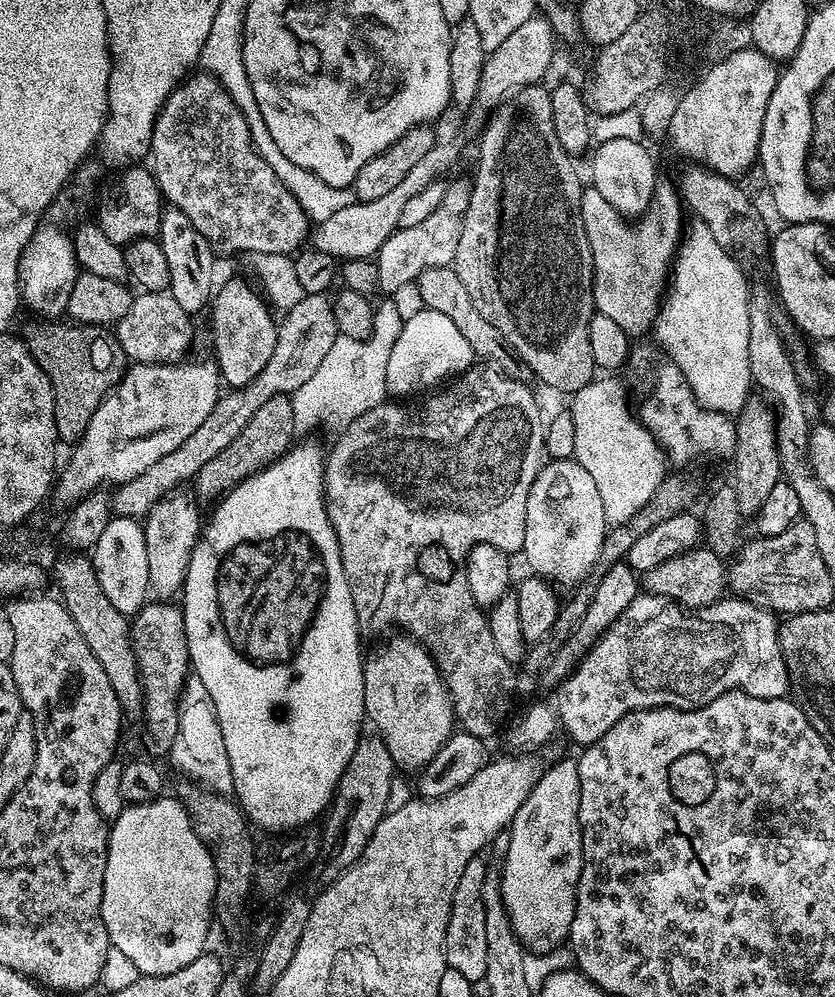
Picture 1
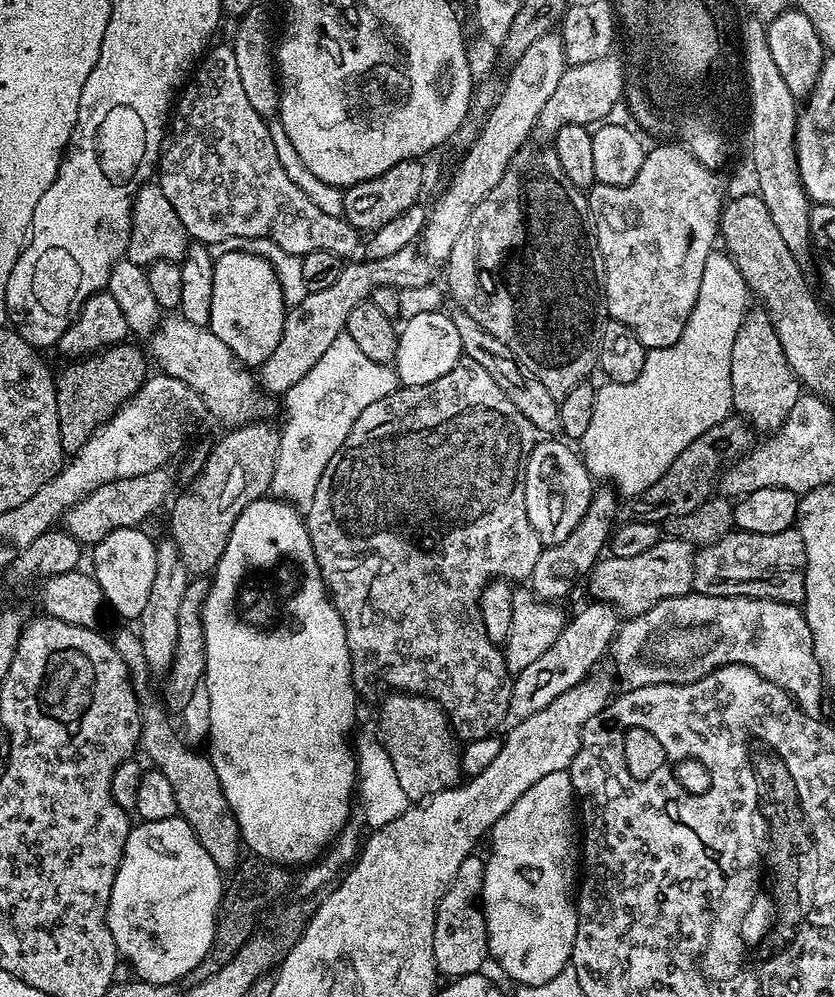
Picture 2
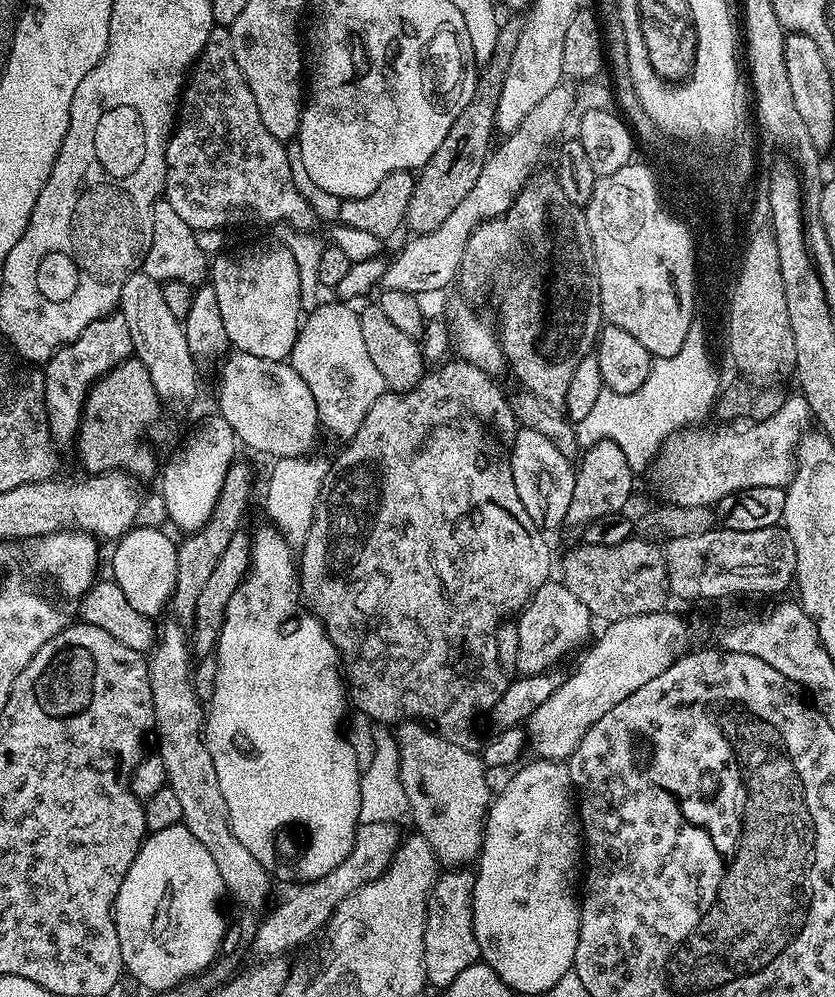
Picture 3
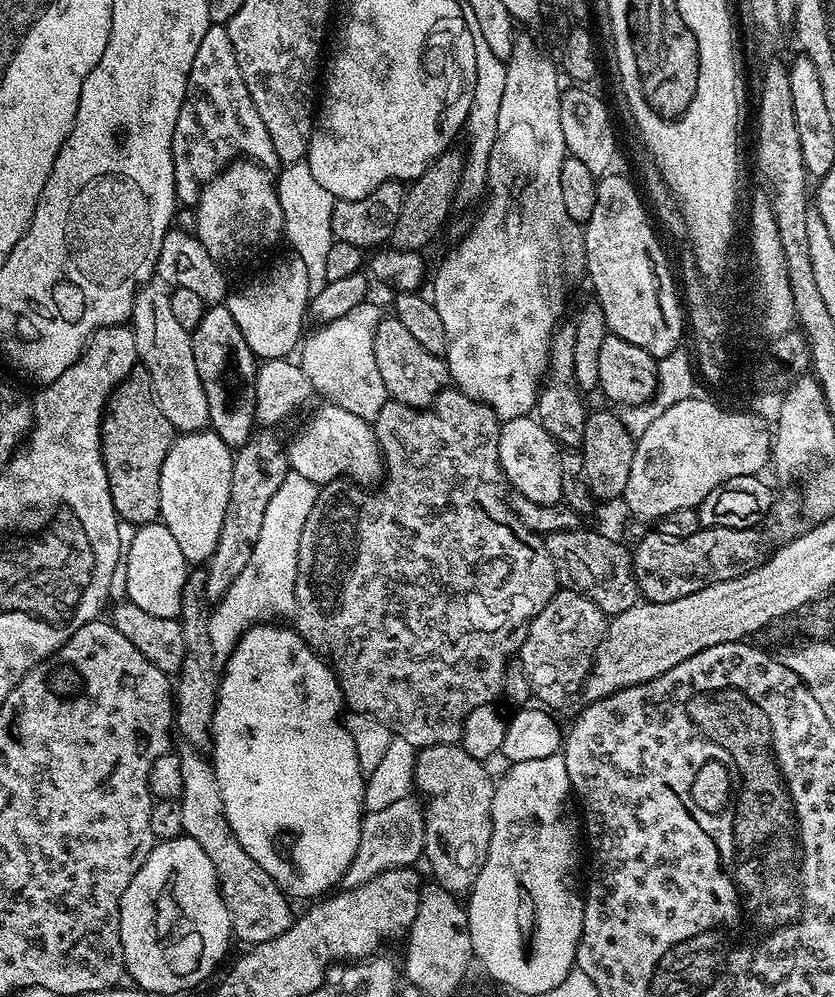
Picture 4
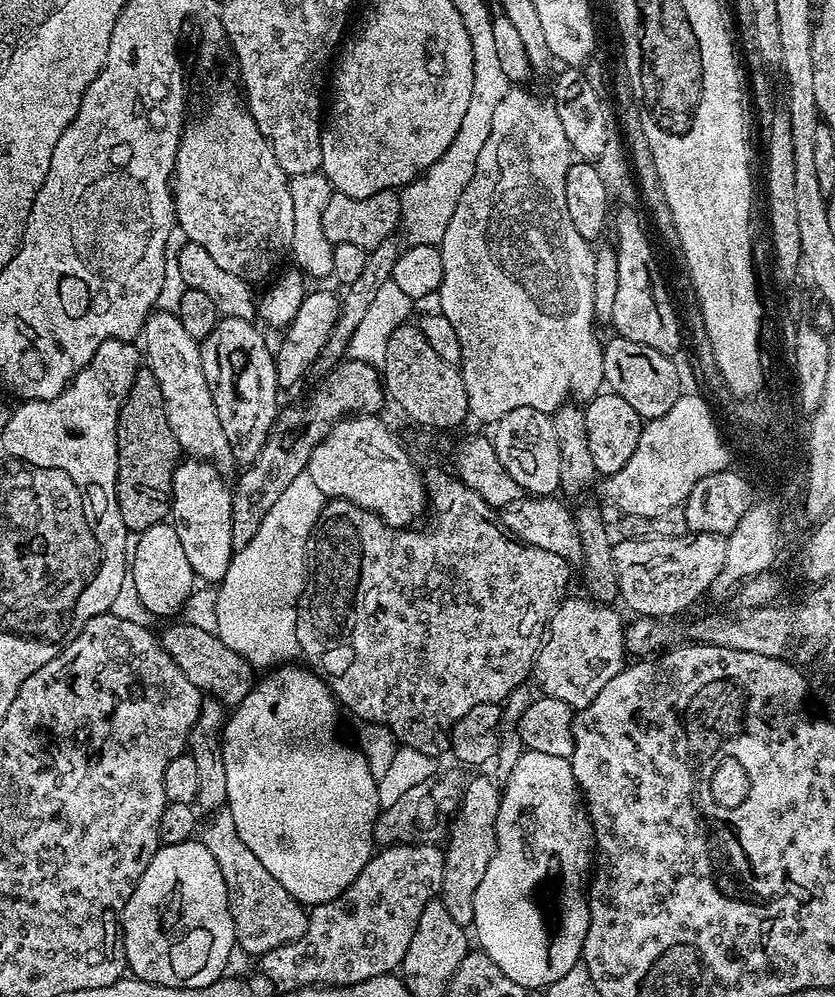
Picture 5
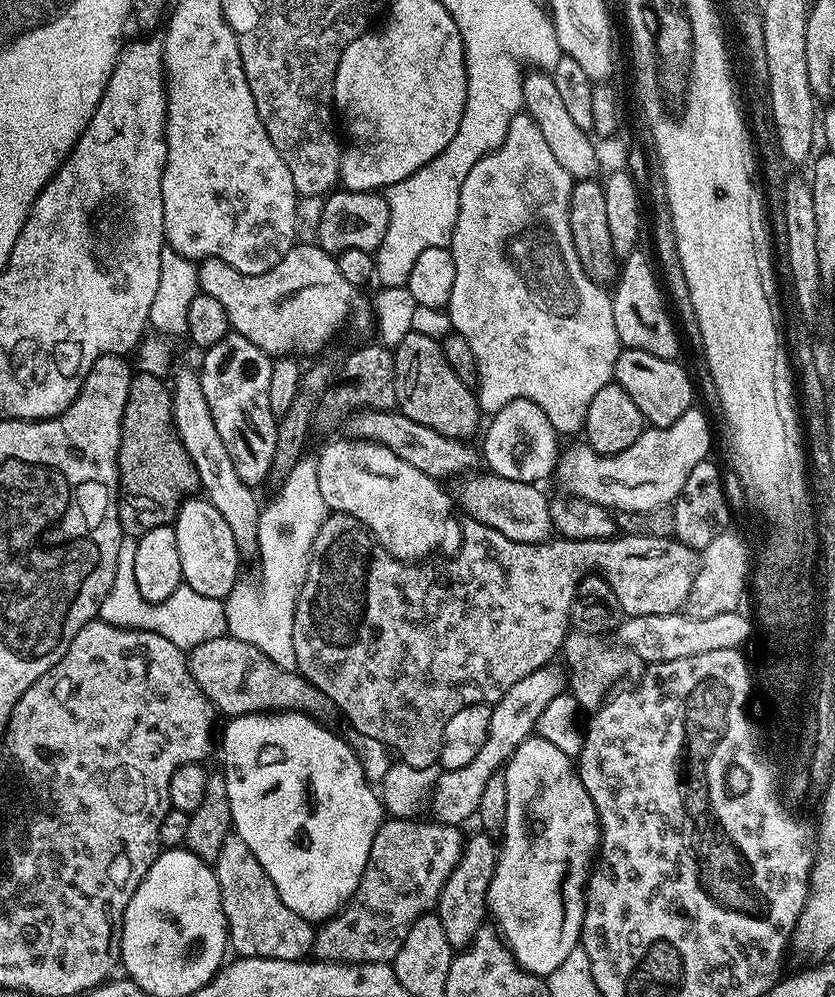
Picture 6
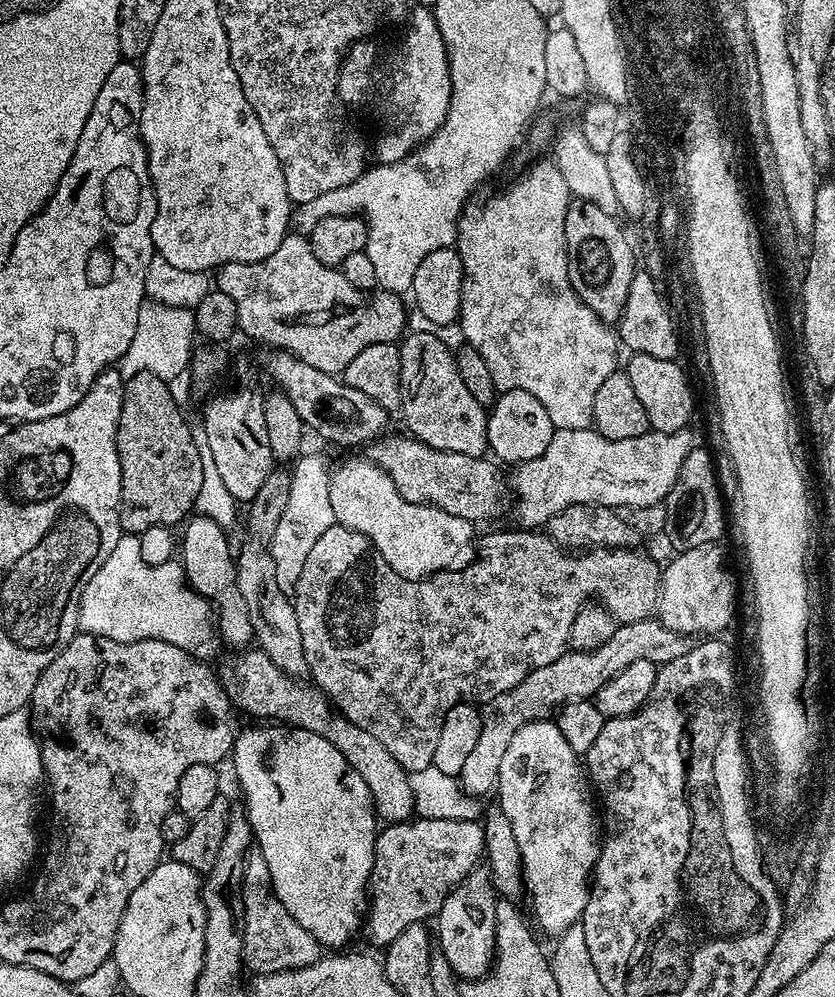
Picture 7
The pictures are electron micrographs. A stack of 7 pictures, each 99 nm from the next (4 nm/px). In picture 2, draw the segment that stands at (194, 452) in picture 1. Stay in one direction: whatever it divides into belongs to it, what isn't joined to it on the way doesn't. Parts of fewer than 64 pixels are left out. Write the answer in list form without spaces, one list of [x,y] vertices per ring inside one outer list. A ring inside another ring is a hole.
[[[412,246],[398,250],[398,254],[390,254],[386,258],[361,260],[361,264],[345,263],[334,286],[309,292],[302,302],[287,309],[284,327],[278,332],[274,354],[270,354],[270,358],[259,365],[258,380],[263,391],[265,388],[268,392],[285,394],[299,379],[306,377],[322,358],[322,354],[325,354],[334,340],[344,332],[344,323],[350,310],[354,310],[358,302],[369,299],[372,289],[382,286],[390,286],[397,290],[424,288],[436,276],[435,270],[432,269],[435,268],[433,261]],[[167,467],[156,468],[153,472],[138,474],[134,478],[122,478],[121,480],[115,480],[109,484],[98,486],[85,500],[80,500],[74,507],[64,513],[62,517],[63,527],[75,540],[80,541],[81,545],[84,546],[95,546],[102,538],[106,538],[106,534],[110,534],[119,528],[141,527],[145,523],[143,520],[150,519],[164,503],[165,507],[173,495],[174,480],[168,471]]]

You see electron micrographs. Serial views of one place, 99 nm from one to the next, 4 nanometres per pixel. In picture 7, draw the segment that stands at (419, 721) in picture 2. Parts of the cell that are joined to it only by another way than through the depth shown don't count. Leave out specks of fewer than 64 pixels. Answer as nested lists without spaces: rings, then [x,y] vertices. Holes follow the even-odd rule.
[[[477,866],[462,883],[442,902],[442,910],[434,917],[434,936],[438,941],[438,951],[444,955],[446,962],[456,971],[457,976],[467,980],[478,980],[488,975],[492,958],[496,951],[496,902],[498,895],[492,885],[492,875],[484,866]]]

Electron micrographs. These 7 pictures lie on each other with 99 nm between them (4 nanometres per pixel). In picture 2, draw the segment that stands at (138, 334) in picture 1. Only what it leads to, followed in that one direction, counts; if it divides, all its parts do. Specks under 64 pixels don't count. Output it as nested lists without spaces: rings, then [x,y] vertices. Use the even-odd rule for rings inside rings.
[[[168,314],[161,319],[159,328],[156,329],[156,331],[152,334],[150,338],[150,343],[152,343],[152,352],[150,348],[150,356],[153,361],[156,360],[158,363],[160,363],[159,371],[163,373],[163,375],[166,376],[173,376],[174,378],[178,378],[182,382],[186,382],[186,386],[190,386],[192,389],[196,391],[200,395],[200,401],[204,404],[205,409],[210,413],[213,412],[214,415],[217,416],[220,420],[237,420],[234,421],[237,425],[245,425],[249,422],[255,421],[257,417],[259,417],[261,414],[259,414],[260,411],[263,410],[264,404],[262,401],[259,400],[258,397],[256,397],[256,388],[258,392],[258,380],[255,375],[252,376],[250,373],[247,372],[247,367],[242,366],[241,361],[236,359],[236,355],[230,350],[228,346],[226,346],[226,342],[222,342],[222,338],[218,338],[211,330],[211,328],[207,326],[194,326],[194,322],[186,322],[183,318],[183,316],[179,314]]]

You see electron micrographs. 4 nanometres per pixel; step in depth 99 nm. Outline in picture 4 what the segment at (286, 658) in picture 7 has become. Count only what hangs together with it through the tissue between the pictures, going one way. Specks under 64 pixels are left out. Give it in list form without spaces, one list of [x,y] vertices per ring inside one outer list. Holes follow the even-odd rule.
[[[152,287],[141,288],[132,303],[130,327],[139,363],[150,374],[158,406],[173,429],[182,434],[203,431],[209,425],[209,402],[194,363],[191,333],[175,321],[168,292],[163,287]]]

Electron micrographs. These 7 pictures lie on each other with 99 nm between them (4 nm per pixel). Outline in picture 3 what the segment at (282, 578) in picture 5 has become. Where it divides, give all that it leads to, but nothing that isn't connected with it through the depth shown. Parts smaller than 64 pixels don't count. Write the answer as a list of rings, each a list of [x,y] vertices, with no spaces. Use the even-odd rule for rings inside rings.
[[[315,456],[279,457],[268,476],[268,493],[264,496],[264,508],[268,511],[271,523],[277,532],[284,535],[284,540],[293,550],[304,547],[306,534],[314,522],[314,510],[320,493],[320,483],[327,472],[327,461]]]

